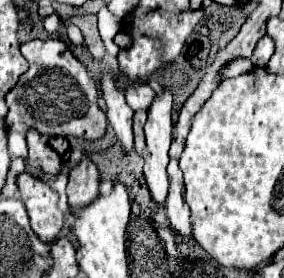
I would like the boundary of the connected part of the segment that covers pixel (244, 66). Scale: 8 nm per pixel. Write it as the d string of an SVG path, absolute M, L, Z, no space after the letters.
M239 58L234 60L222 69L222 72L218 75L219 80L224 80L227 78L237 77L239 75L250 72L254 65L250 59Z

